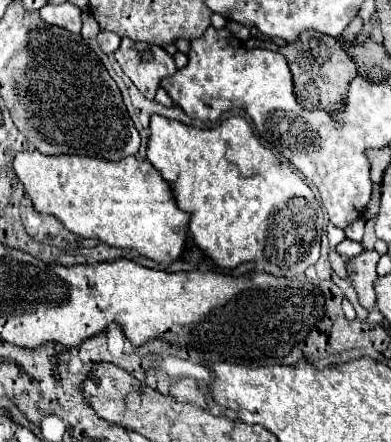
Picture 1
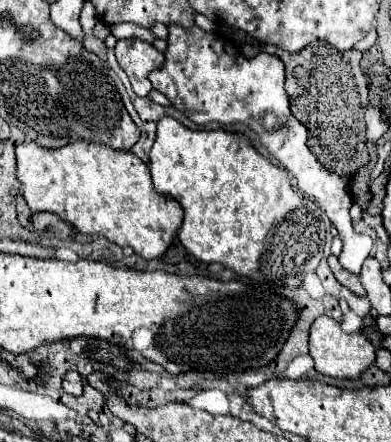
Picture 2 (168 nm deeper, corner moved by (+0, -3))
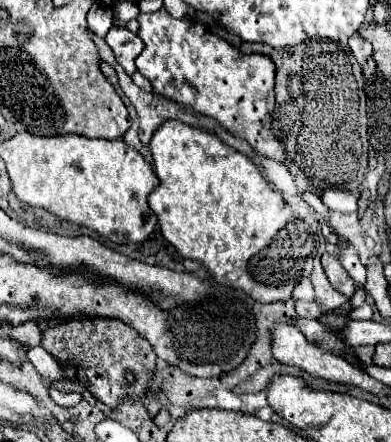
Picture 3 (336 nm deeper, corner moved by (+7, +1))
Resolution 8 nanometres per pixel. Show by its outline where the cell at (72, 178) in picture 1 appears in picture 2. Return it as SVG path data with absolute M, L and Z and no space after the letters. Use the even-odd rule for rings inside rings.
M75 141L75 143L69 143L65 147L59 147L59 149L45 149L37 143L21 143L17 145L15 149L17 153L17 171L15 171L15 177L19 179L19 183L23 185L21 187L21 195L25 197L27 205L31 211L49 211L49 213L55 213L59 215L63 221L71 223L77 231L81 233L87 233L87 235L103 235L107 237L109 241L117 243L119 247L131 247L135 253L139 253L143 259L155 259L159 255L163 255L167 251L167 247L171 245L173 237L177 235L177 229L179 229L179 223L183 219L183 209L179 207L179 203L175 203L175 199L167 197L167 195L159 195L155 189L153 189L153 183L151 183L151 175L149 175L149 167L137 157L133 155L131 151L119 151L119 149L111 149L103 143L93 143L93 141Z

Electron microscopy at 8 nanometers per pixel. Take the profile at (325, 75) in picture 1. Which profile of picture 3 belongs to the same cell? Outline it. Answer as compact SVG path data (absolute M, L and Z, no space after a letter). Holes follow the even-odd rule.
M308 39L294 47L274 49L266 43L242 43L242 53L262 53L276 63L276 107L274 107L274 135L284 143L288 157L312 179L314 189L322 195L330 187L356 191L364 181L368 165L368 117L364 75L350 49L322 49L322 39Z

